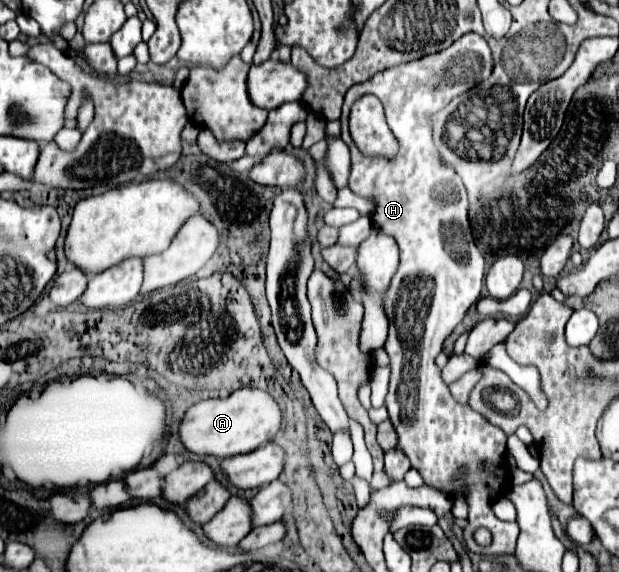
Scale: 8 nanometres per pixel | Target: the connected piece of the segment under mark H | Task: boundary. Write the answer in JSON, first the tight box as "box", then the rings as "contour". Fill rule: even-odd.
{"box":[341,32,519,556],"contour":[[[475,32],[463,34],[447,50],[383,70],[365,84],[351,86],[345,94],[341,138],[351,148],[349,188],[373,202],[373,210],[369,212],[373,226],[393,236],[399,246],[399,268],[383,294],[383,308],[389,320],[385,350],[391,358],[391,382],[385,406],[393,422],[385,420],[377,430],[377,442],[387,452],[385,474],[391,476],[391,482],[401,482],[413,466],[427,486],[443,490],[451,498],[459,496],[459,488],[467,490],[469,516],[463,528],[467,548],[485,556],[509,556],[515,552],[519,526],[517,522],[499,520],[491,510],[493,502],[511,490],[511,476],[505,464],[507,436],[467,404],[455,402],[441,380],[441,370],[435,366],[435,356],[441,352],[445,338],[481,296],[485,258],[471,236],[465,186],[457,172],[441,160],[433,144],[429,116],[445,108],[455,96],[489,78],[491,70],[491,49],[485,38]],[[449,68],[451,76],[447,78],[445,70]],[[365,92],[375,94],[383,102],[387,124],[399,142],[399,152],[393,160],[365,156],[349,134],[349,108]],[[461,466],[467,470],[459,476],[461,482],[457,484],[455,470]],[[479,526],[489,528],[493,534],[489,548],[481,548],[473,540],[473,530]]]}

